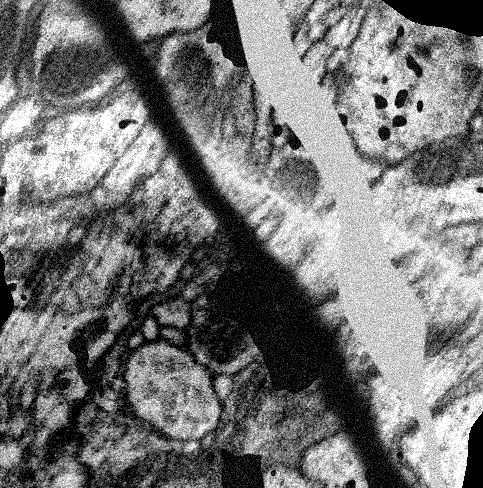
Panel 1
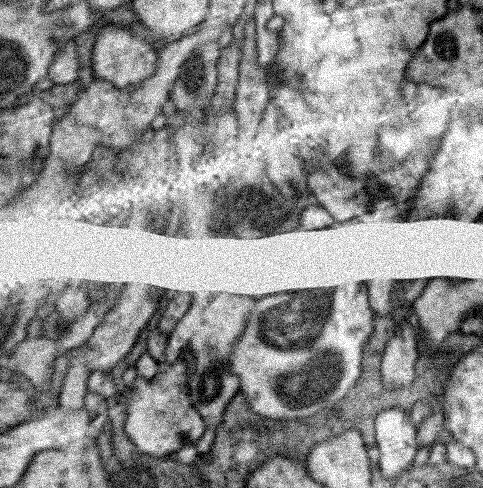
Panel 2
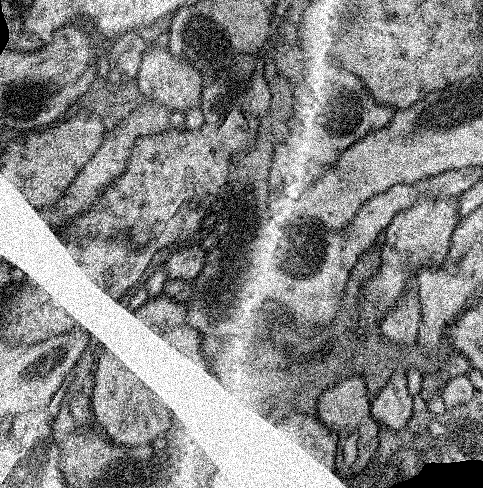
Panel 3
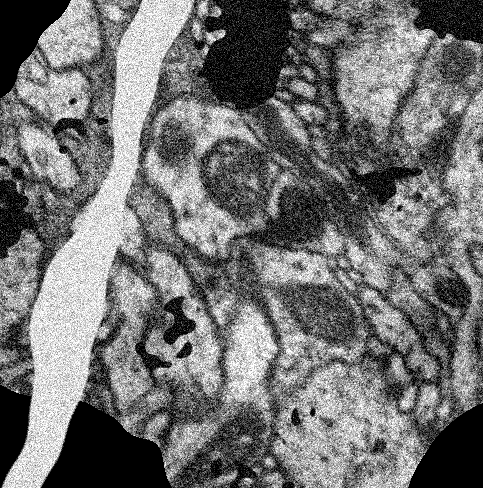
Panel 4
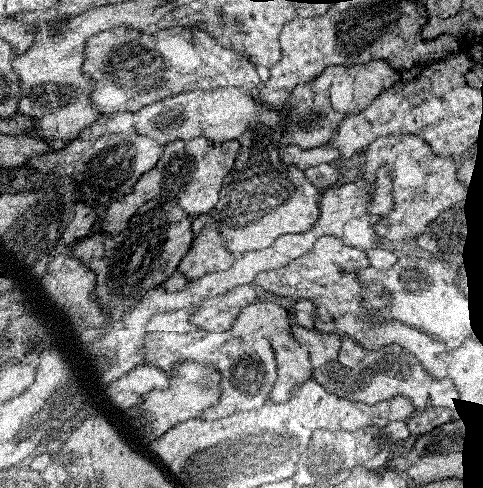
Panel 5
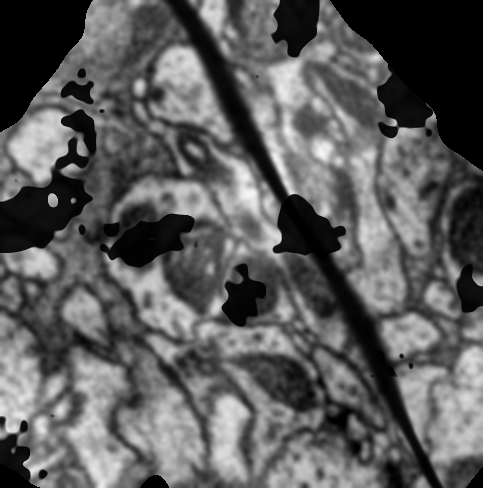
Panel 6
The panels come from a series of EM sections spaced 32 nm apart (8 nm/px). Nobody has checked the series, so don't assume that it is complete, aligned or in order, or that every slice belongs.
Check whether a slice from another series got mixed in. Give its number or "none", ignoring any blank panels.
5

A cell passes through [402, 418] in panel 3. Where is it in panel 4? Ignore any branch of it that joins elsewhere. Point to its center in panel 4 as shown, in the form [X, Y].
[49, 163]

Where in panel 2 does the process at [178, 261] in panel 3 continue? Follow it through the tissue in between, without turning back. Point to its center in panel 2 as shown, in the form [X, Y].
[157, 343]

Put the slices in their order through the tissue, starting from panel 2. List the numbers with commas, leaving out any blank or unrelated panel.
2, 6, 4, 1, 3

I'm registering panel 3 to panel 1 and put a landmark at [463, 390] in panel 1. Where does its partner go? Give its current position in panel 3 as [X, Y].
[482, 293]

